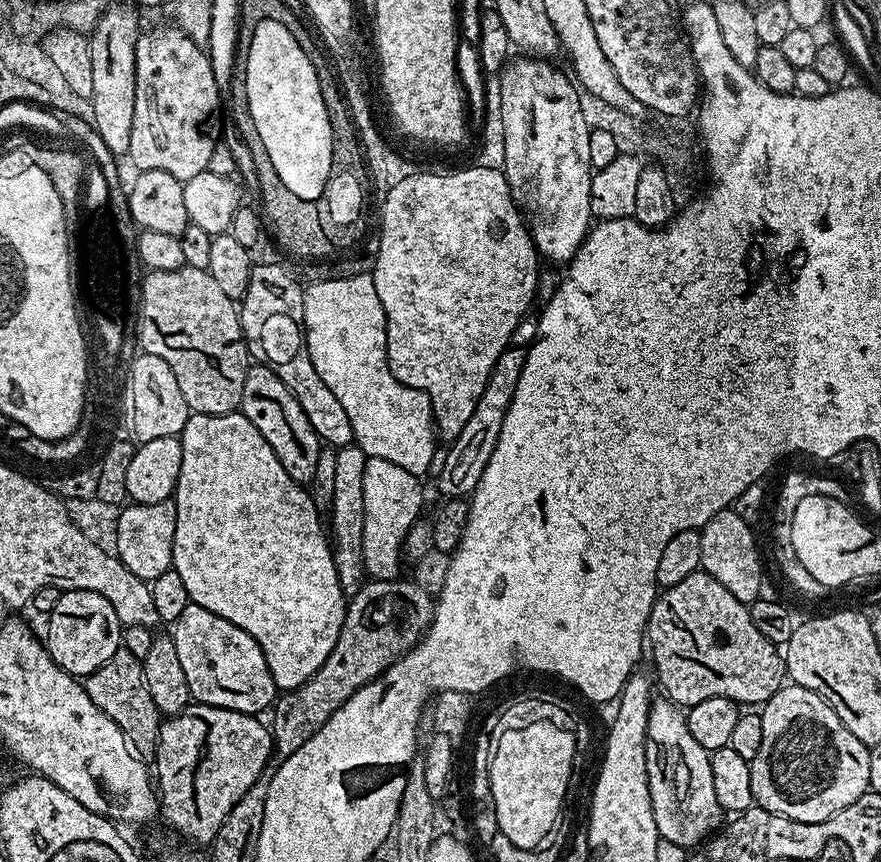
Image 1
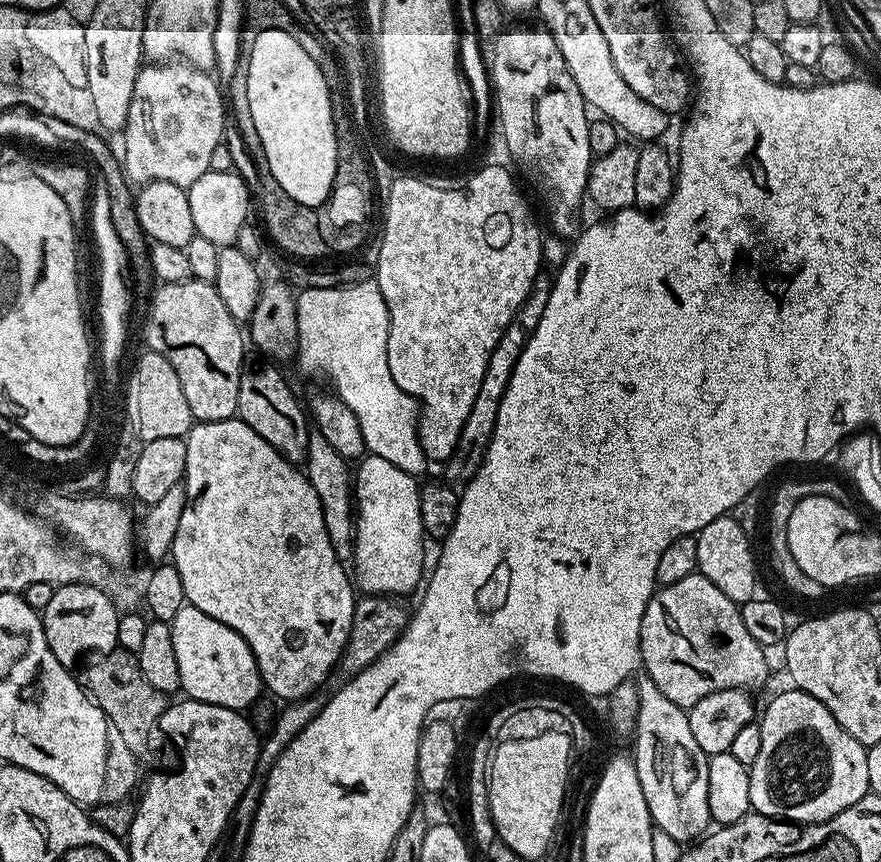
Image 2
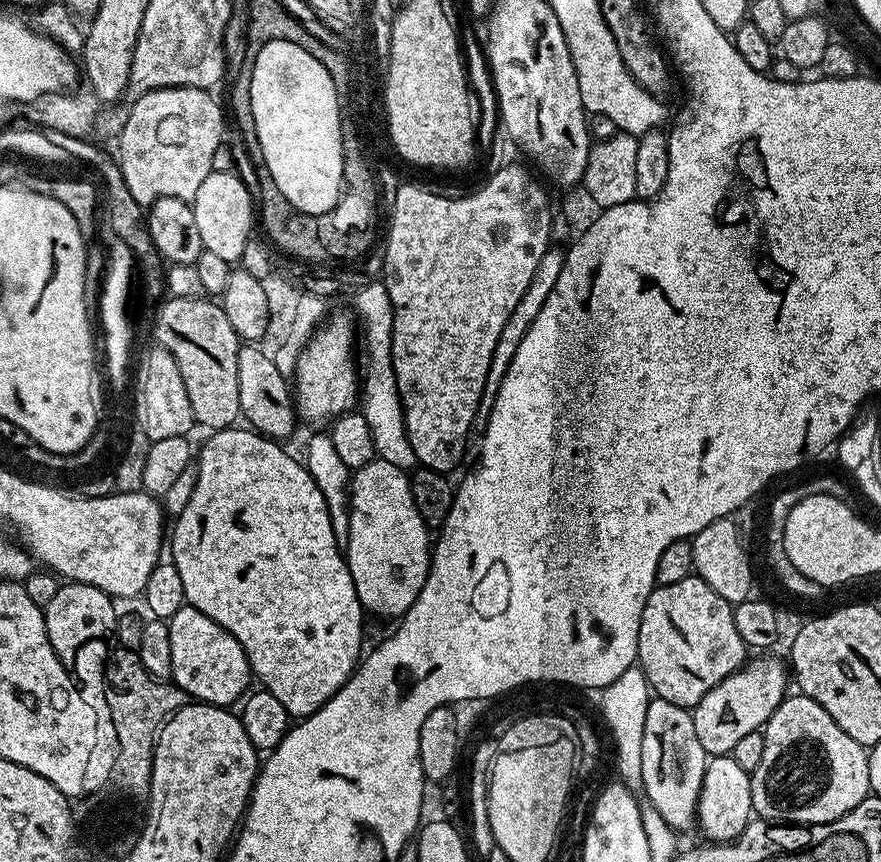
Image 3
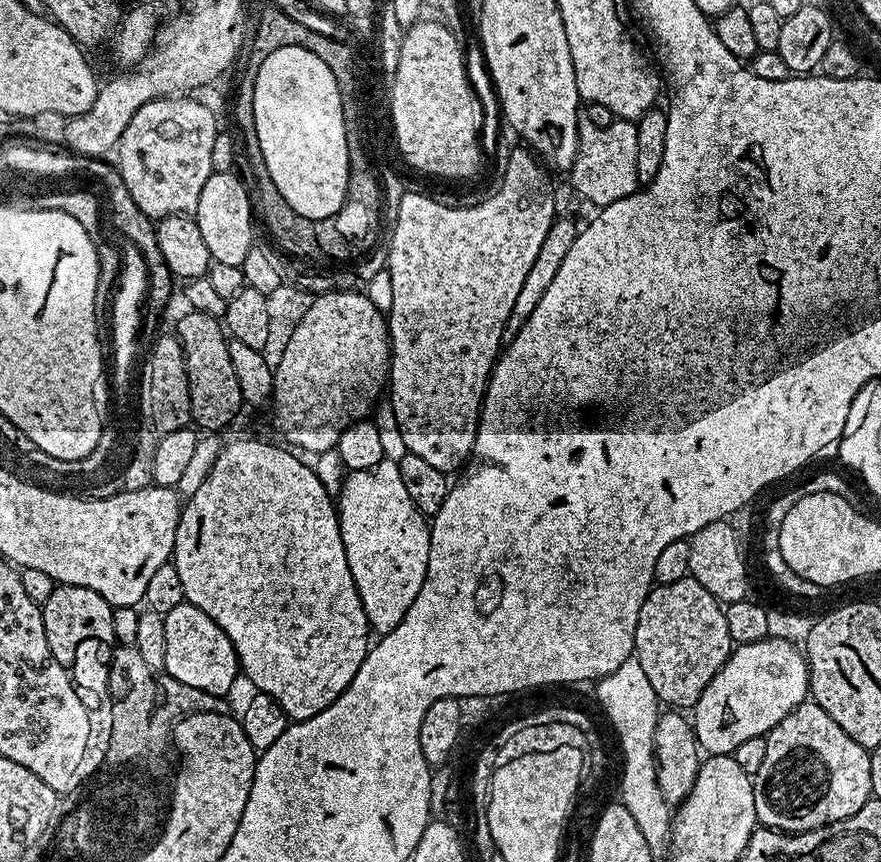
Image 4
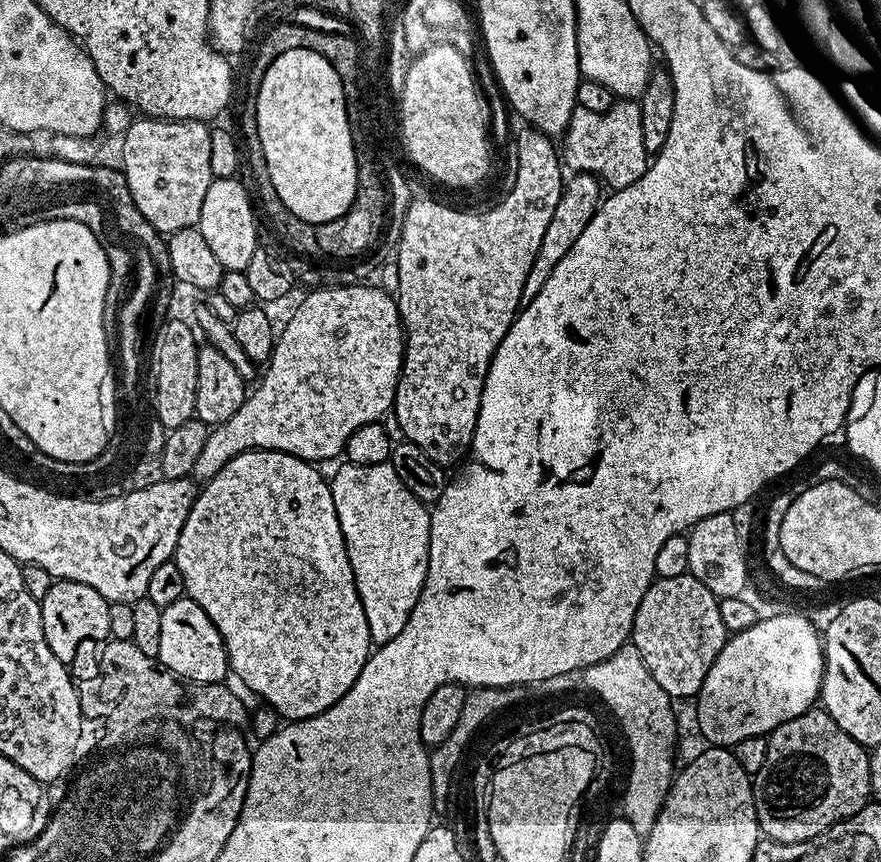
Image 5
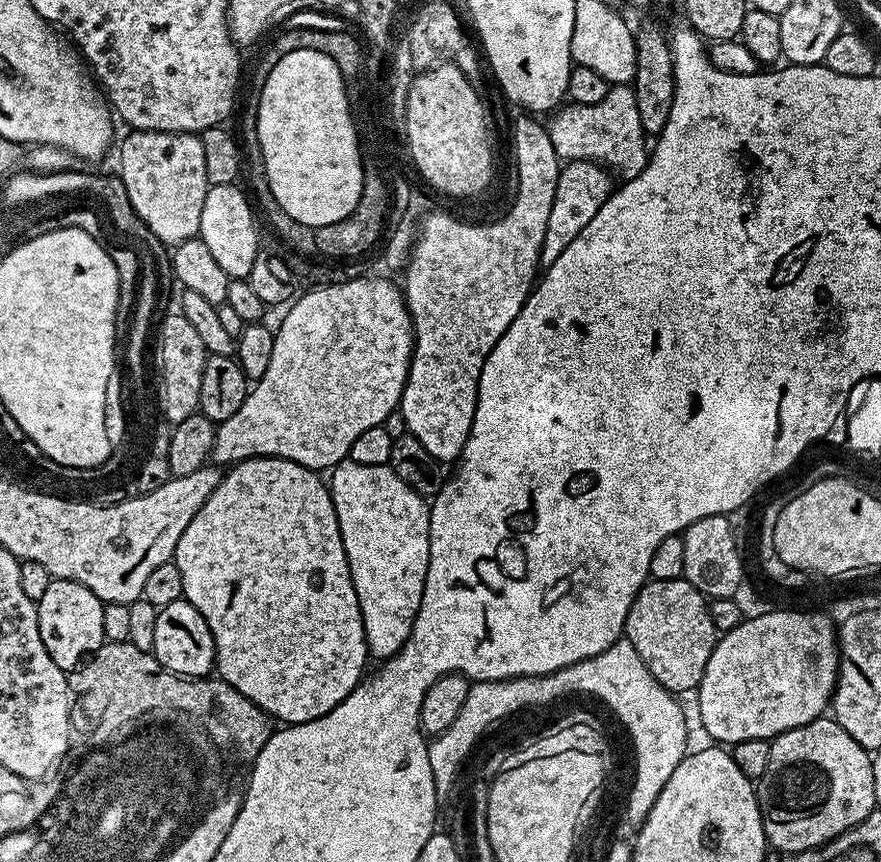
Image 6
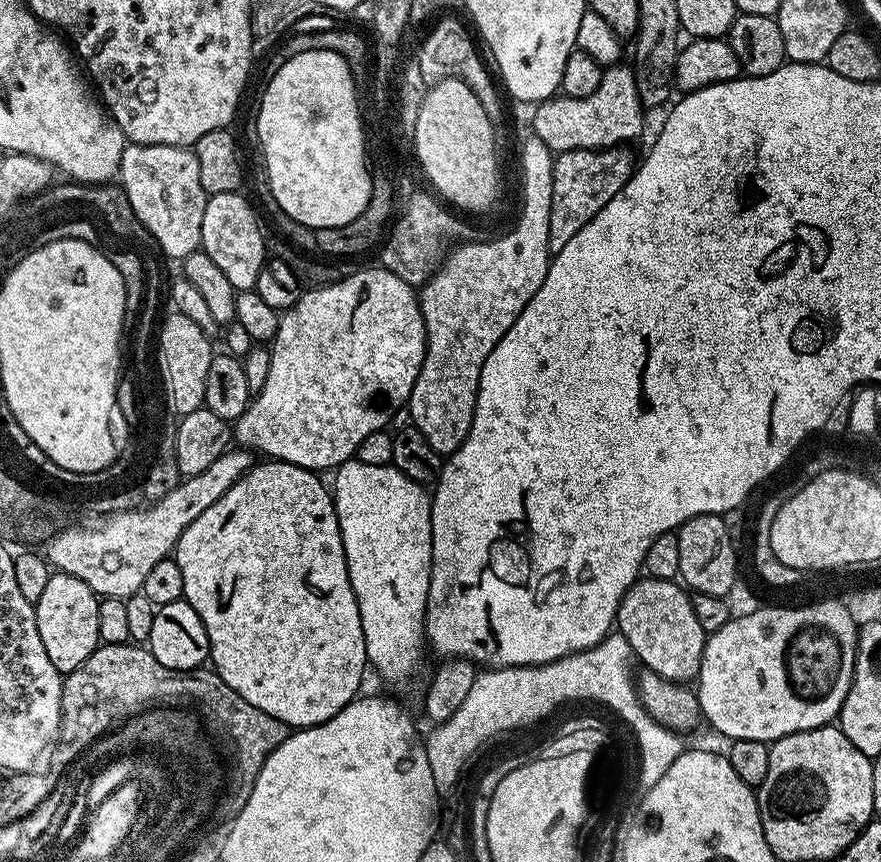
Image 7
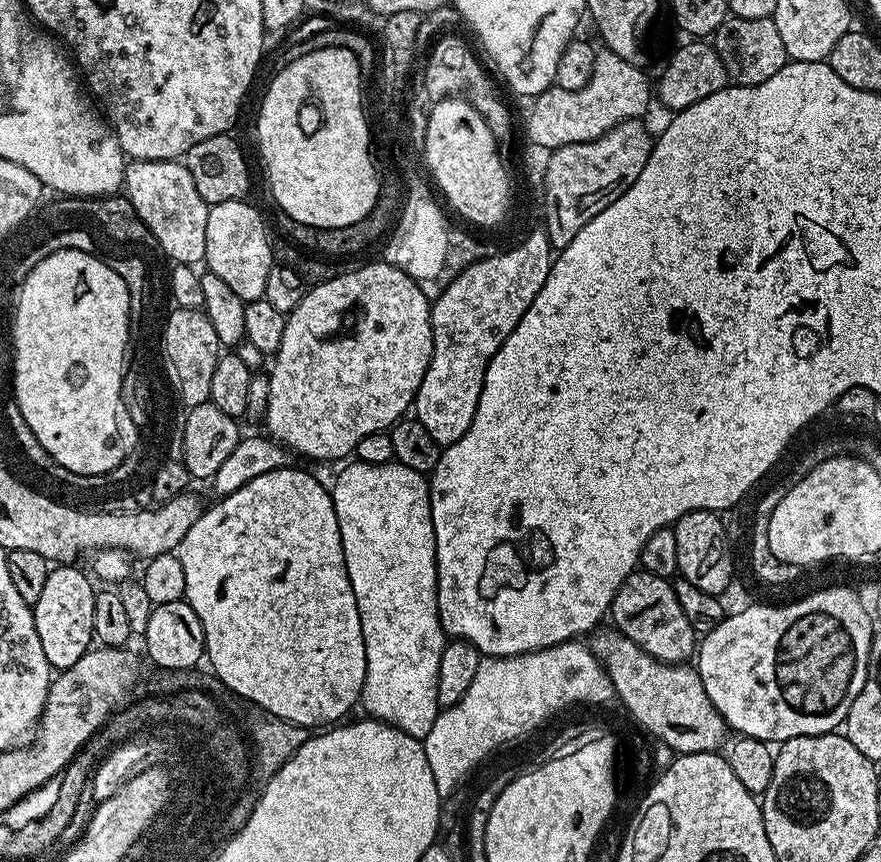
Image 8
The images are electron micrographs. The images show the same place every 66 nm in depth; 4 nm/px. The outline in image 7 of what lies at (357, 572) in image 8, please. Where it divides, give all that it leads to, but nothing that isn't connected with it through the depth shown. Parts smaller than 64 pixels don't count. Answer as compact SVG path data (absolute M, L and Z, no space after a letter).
M355 458L335 469L332 481L342 546L348 563L350 586L362 618L369 665L384 680L400 684L420 668L420 647L425 647L424 615L428 609L432 569L432 496L427 489L407 478L392 465L367 465Z

